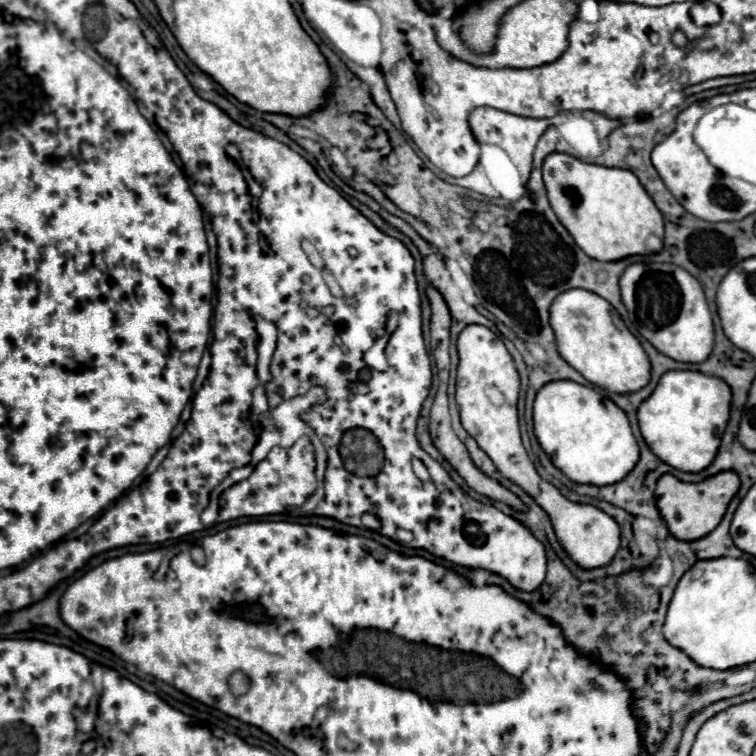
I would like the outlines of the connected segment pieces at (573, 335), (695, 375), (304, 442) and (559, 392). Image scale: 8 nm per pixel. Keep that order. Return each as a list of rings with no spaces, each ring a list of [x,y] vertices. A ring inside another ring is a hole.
[[[572,288],[558,294],[550,306],[550,326],[556,336],[558,354],[578,370],[590,384],[614,394],[640,390],[650,380],[650,362],[638,338],[616,322],[614,308],[590,290]]]
[[[692,370],[666,372],[654,392],[640,404],[638,422],[648,448],[668,466],[702,472],[714,460],[730,414],[730,388],[724,380]]]
[[[302,436],[292,448],[274,446],[268,456],[254,468],[254,472],[220,496],[218,522],[234,520],[240,516],[268,516],[268,514],[294,514],[317,488],[314,450],[308,436]]]
[[[554,380],[538,390],[534,400],[534,434],[554,466],[578,484],[614,484],[640,458],[626,414],[608,396],[572,380]]]

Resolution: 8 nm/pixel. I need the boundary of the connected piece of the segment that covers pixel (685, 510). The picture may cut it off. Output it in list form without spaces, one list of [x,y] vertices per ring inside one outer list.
[[[720,472],[716,476],[710,476],[702,482],[682,482],[672,474],[664,474],[658,480],[656,486],[656,502],[660,508],[660,514],[664,522],[668,524],[668,530],[678,538],[678,540],[698,540],[710,534],[720,520],[724,518],[730,500],[740,488],[740,478],[736,472]]]

